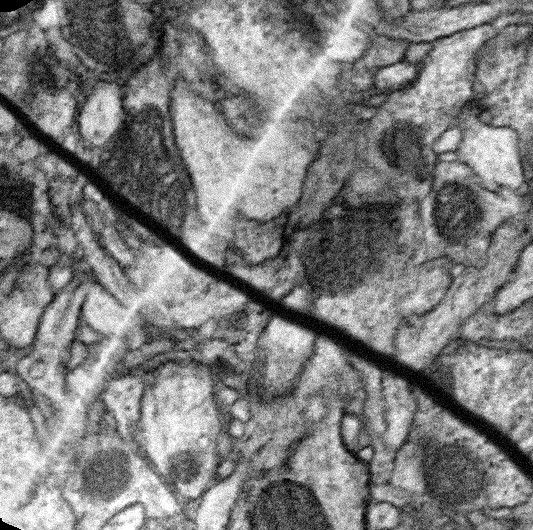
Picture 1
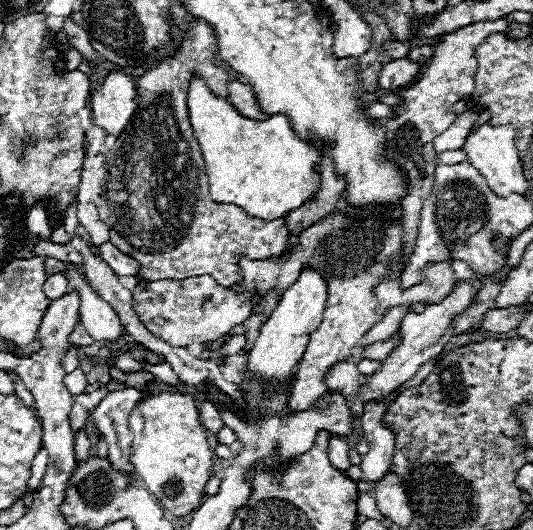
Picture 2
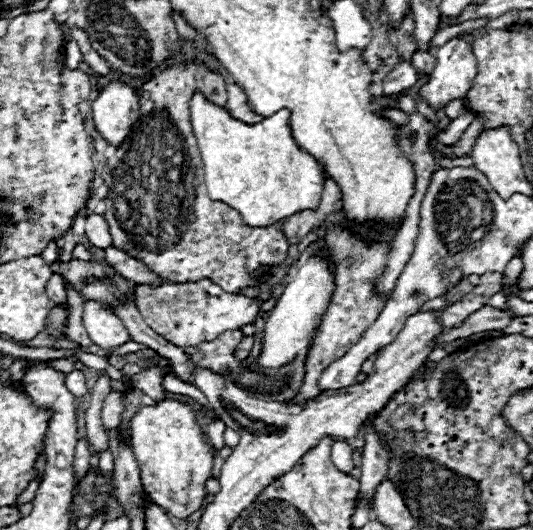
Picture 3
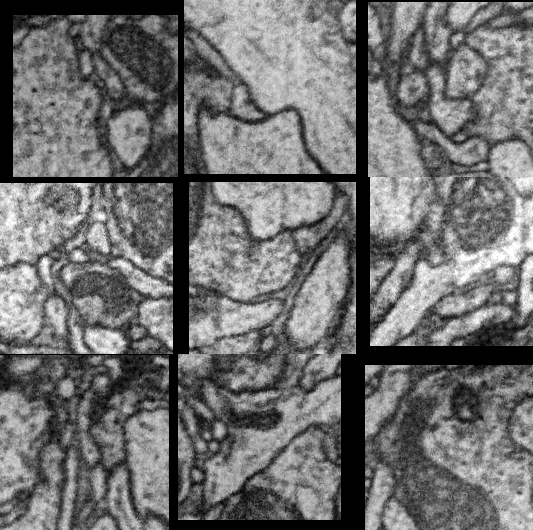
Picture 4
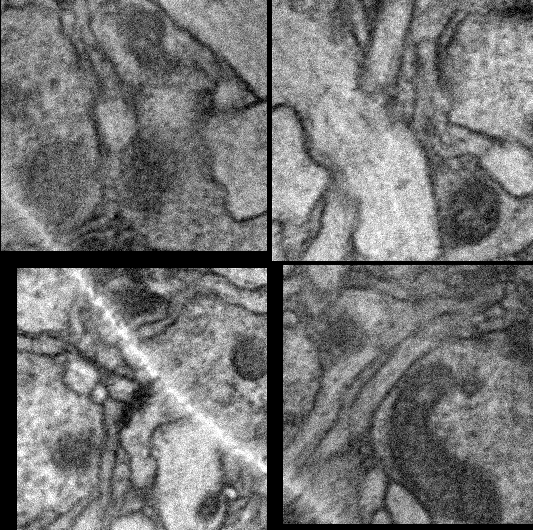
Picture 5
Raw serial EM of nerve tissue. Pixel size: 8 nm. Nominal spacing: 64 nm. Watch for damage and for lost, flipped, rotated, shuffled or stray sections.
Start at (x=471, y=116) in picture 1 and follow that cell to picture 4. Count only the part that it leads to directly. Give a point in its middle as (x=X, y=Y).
(x=511, y=161)

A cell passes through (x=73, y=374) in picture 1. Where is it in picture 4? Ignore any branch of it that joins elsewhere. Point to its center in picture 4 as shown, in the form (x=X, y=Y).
(x=67, y=387)

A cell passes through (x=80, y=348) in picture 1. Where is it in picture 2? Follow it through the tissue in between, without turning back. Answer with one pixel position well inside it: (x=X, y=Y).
(x=72, y=358)

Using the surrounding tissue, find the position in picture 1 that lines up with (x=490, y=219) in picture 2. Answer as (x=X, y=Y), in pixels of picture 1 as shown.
(x=489, y=220)

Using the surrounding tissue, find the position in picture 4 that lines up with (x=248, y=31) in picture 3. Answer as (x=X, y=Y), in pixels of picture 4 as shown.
(x=254, y=28)

